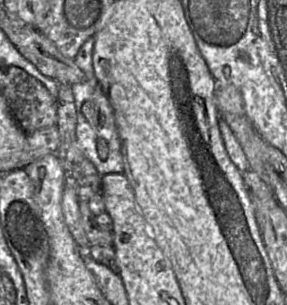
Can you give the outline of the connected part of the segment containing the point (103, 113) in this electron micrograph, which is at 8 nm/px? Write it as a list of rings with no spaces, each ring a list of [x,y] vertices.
[[[90,38],[75,57],[75,63],[84,73],[85,80],[72,84],[71,90],[77,112],[76,143],[83,155],[95,166],[103,177],[111,173],[124,172],[124,158],[114,110],[107,95],[95,76],[92,55],[95,40]]]

